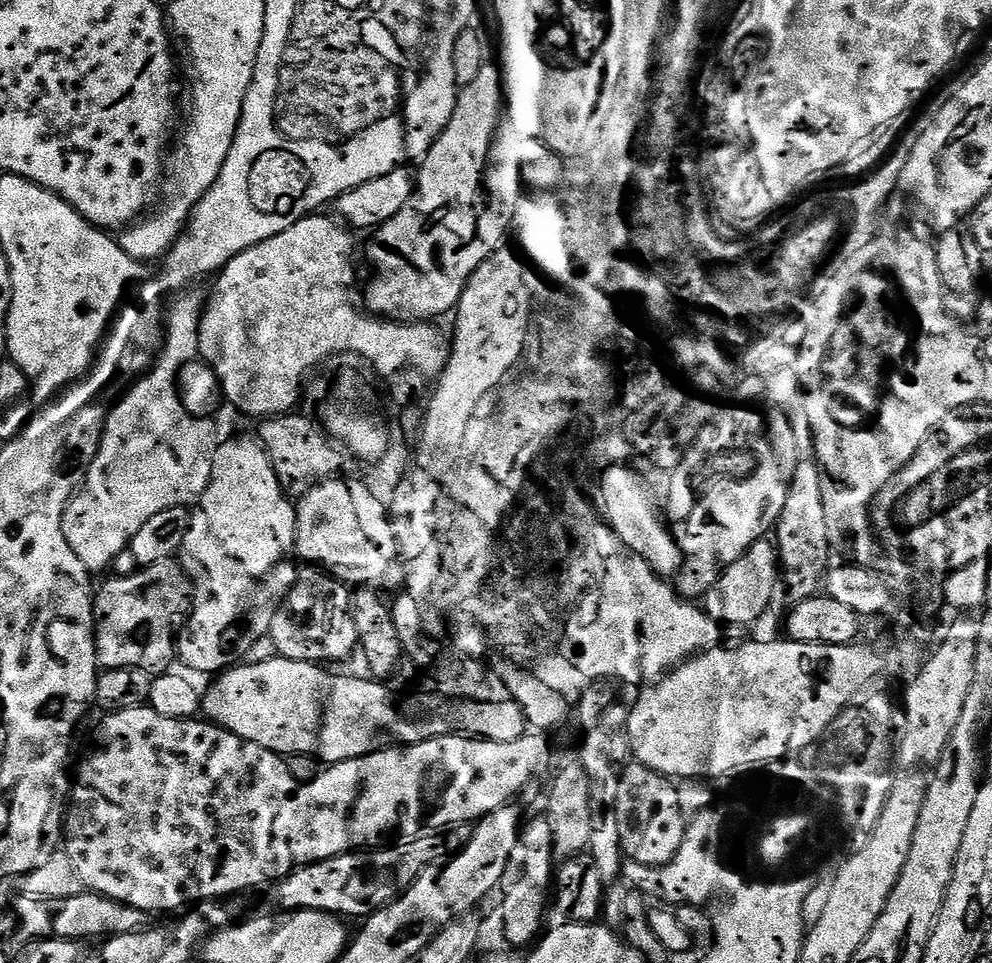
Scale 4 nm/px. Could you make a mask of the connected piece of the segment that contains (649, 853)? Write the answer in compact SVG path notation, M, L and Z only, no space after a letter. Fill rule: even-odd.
M635 762L625 767L618 792L618 822L624 854L640 864L669 864L684 842L686 809L680 799L680 788L669 777Z

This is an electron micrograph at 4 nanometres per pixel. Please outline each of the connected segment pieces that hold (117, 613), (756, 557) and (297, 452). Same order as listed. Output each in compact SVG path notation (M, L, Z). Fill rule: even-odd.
M169 558L154 562L148 568L140 568L130 576L113 575L111 579L112 581L110 581L101 592L99 589L94 596L94 603L96 605L96 658L99 667L104 670L109 668L146 670L153 678L164 675L164 673L169 671L178 660L178 624L176 628L176 619L178 619L179 616L181 616L181 618L187 617L194 607L194 599L192 600L192 587L194 587L194 581L192 577L189 576L188 571L184 568L184 565L180 563L179 559Z
M768 538L758 541L749 552L742 554L742 558L738 558L738 562L730 565L715 586L702 597L704 611L721 626L752 624L762 619L772 599L777 599L780 569L780 554L775 543Z
M299 411L287 412L285 416L269 416L261 419L259 443L263 444L270 462L274 466L274 474L278 474L280 485L285 494L292 498L299 498L310 491L314 485L323 480L330 480L341 475L340 472L350 461L350 453L336 437L331 436L327 427L319 419L311 420L308 416L299 416Z

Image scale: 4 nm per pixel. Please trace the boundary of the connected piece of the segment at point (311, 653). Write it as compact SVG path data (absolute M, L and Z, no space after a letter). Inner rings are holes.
M312 566L305 567L305 569L305 572L303 569L302 575L288 591L288 596L281 608L276 611L270 635L277 653L291 660L301 660L311 664L328 662L324 660L344 660L358 648L358 621L352 606L353 593L349 585L340 583L327 571L317 570Z

